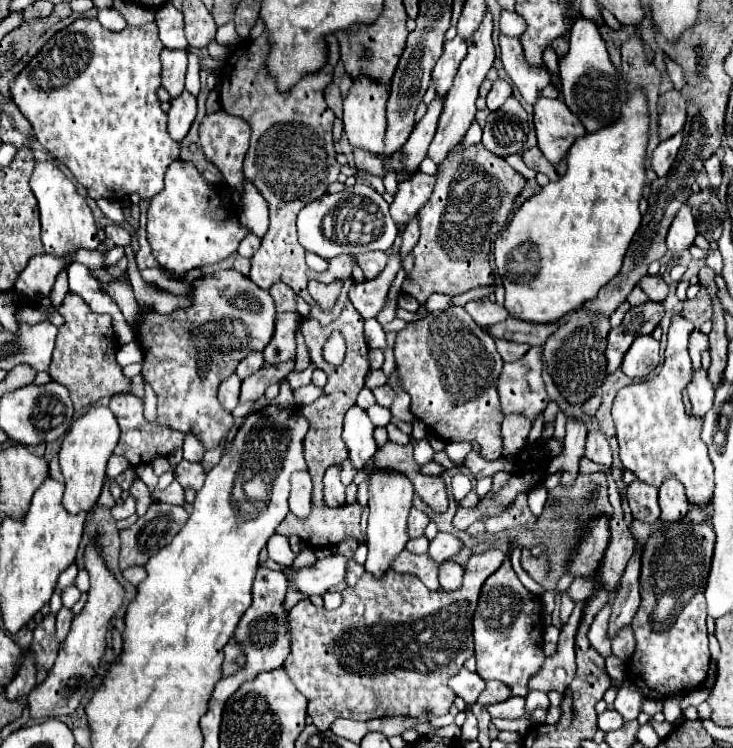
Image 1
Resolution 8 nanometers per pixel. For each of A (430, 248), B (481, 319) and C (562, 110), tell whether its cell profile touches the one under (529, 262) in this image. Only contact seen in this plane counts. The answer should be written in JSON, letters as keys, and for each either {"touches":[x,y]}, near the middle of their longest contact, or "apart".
{"A":{"touches":[503,228]},"B":{"touches":[506,310]},"C":{"touches":[572,144]}}

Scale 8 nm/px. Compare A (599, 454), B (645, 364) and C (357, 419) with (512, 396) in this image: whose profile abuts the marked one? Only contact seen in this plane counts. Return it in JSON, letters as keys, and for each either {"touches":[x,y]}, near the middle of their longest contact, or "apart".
{"A":"apart","B":"apart","C":"apart"}

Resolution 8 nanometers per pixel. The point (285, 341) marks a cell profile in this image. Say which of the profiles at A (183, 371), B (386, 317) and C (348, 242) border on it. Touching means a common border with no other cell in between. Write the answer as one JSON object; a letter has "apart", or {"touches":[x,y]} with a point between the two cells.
{"A":{"touches":[272,333]},"B":"apart","C":"apart"}

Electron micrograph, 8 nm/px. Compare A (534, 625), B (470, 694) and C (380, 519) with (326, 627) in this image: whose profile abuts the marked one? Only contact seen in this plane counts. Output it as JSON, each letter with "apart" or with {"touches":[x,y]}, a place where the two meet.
{"A":{"touches":[477,604]},"B":{"touches":[450,678]},"C":{"touches":[378,579]}}

